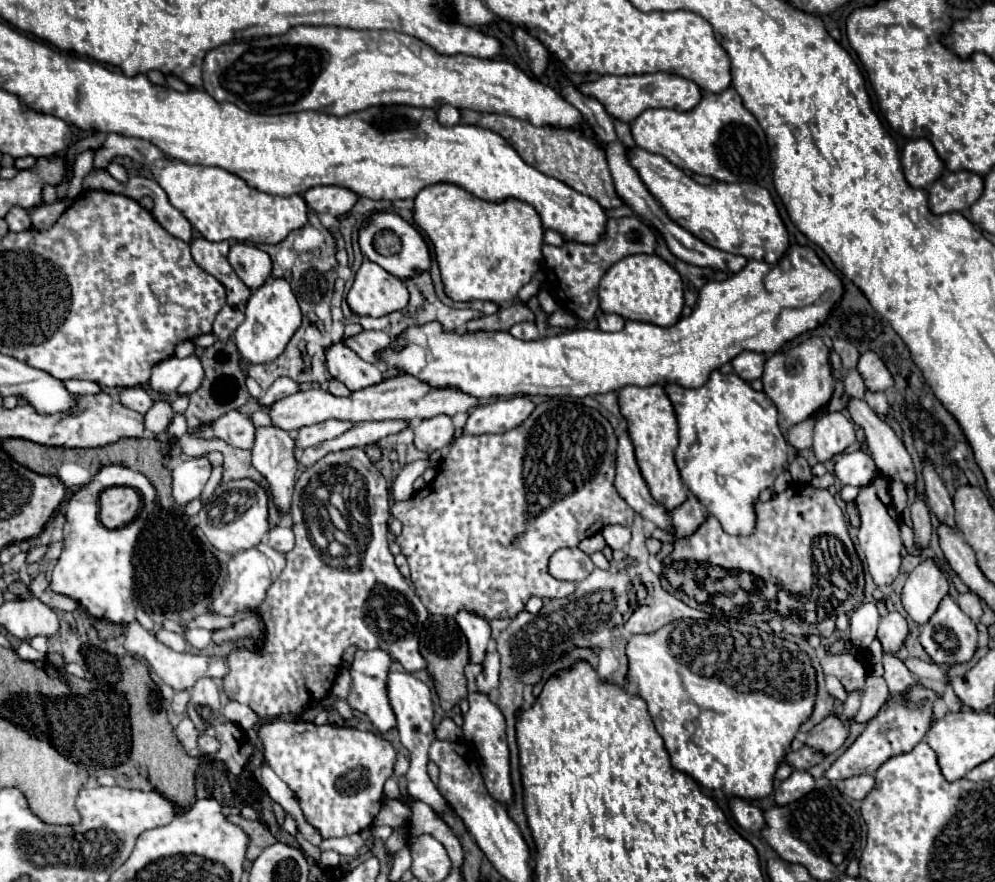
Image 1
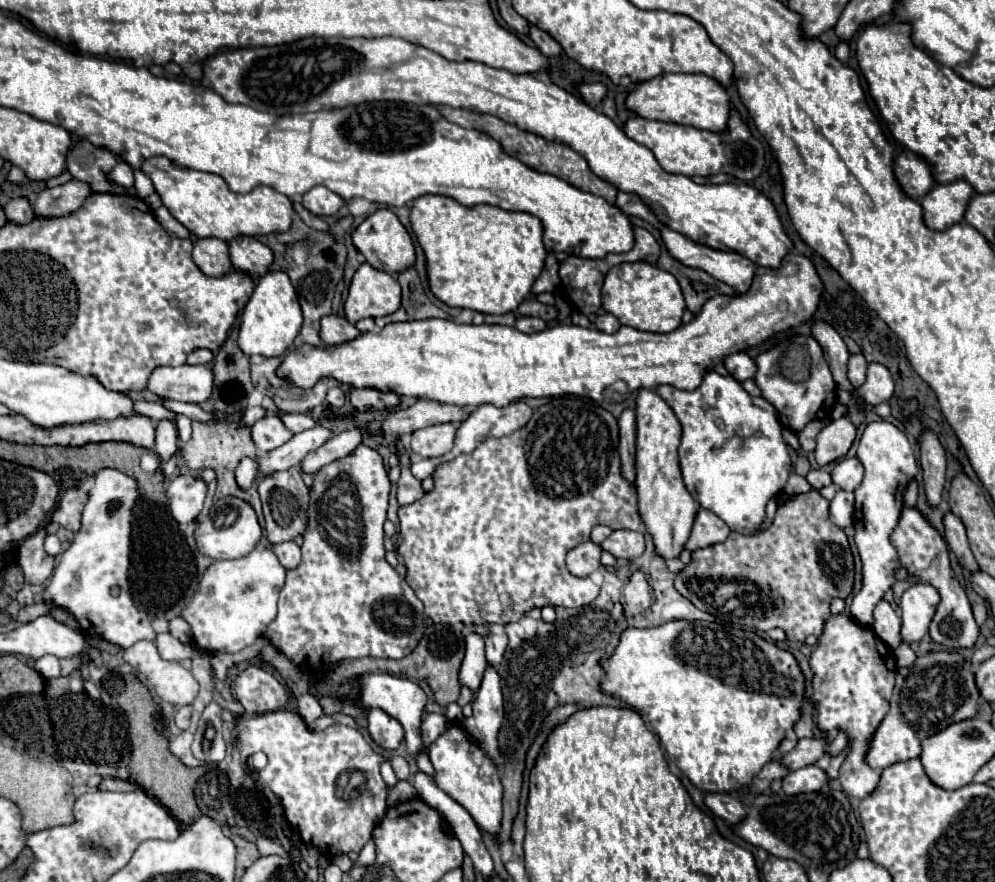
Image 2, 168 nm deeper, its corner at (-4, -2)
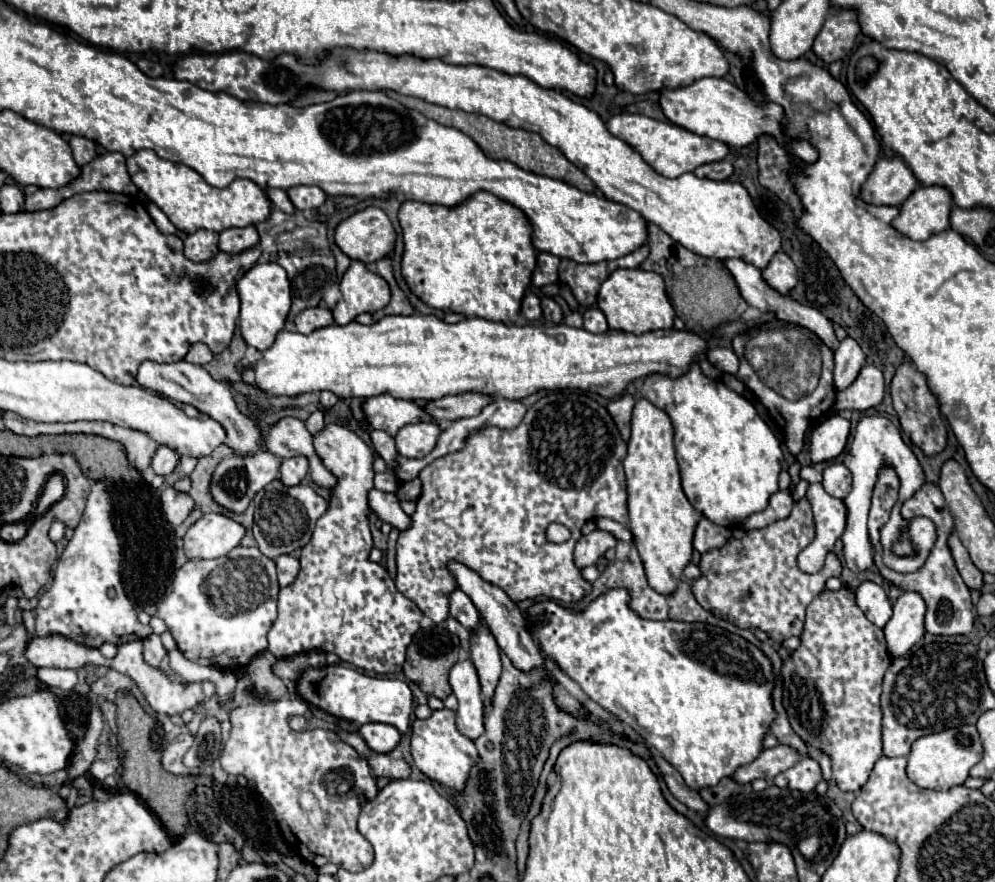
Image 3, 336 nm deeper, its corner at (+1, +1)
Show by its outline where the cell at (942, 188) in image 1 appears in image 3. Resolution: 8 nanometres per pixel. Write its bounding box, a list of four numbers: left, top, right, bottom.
[892,186,952,240]

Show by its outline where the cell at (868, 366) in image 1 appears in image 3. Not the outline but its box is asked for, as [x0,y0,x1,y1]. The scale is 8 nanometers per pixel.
[838,366,884,410]

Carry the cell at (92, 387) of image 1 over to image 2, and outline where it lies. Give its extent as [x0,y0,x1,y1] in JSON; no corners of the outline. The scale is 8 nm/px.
[135,401,177,421]

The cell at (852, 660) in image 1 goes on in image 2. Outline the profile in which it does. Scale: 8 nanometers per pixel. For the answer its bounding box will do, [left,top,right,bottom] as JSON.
[809,615,895,797]

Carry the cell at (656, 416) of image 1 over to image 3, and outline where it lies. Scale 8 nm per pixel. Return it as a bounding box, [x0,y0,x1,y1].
[624,398,698,594]

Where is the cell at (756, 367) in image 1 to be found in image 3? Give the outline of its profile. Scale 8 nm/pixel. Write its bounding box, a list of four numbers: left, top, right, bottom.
[706,346,738,374]

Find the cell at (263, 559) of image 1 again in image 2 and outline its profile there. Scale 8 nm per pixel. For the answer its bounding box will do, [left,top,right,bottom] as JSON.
[183,549,285,653]

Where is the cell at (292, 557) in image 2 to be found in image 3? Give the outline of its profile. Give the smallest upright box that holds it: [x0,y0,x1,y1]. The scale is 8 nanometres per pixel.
[276,556,300,586]

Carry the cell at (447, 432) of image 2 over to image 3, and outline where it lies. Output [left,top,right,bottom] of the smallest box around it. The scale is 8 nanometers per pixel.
[396,422,440,458]

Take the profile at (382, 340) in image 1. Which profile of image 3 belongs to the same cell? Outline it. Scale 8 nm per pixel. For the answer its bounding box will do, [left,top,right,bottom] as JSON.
[294,308,334,334]

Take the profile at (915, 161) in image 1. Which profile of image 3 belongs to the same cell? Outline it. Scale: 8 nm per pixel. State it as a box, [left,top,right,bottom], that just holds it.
[860,156,916,206]

